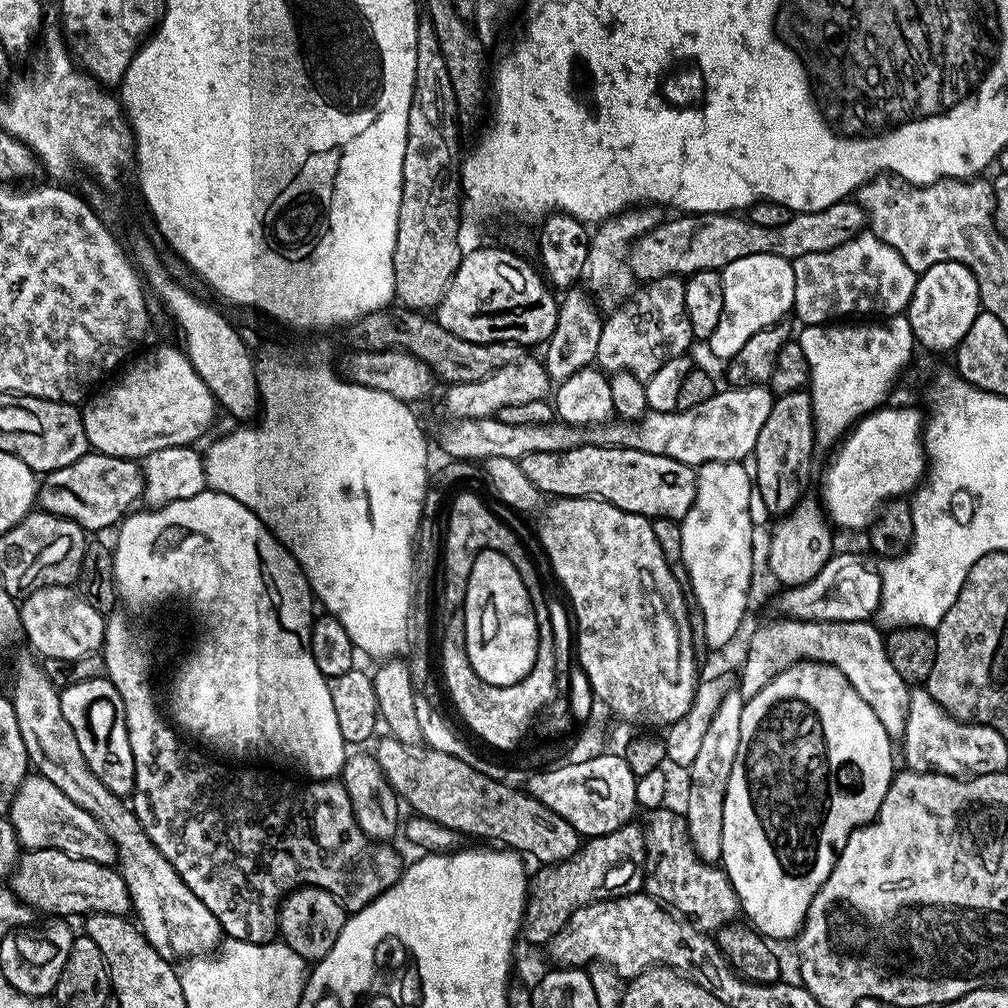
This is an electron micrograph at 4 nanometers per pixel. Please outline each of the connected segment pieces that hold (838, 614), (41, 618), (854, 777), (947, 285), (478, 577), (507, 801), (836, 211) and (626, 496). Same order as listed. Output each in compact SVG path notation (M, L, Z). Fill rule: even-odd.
M837 551L810 578L810 582L788 586L777 598L780 607L779 615L790 620L806 622L858 622L871 621L880 609L880 574L875 567L871 568L860 556L852 552Z
M75 587L39 588L20 604L22 636L32 643L31 651L50 660L77 660L101 651L105 617Z
M799 660L792 664L782 674L778 674L758 694L747 697L742 710L742 738L738 738L738 758L734 758L734 770L730 770L730 782L726 786L726 802L722 806L722 854L719 863L728 876L728 881L734 886L736 897L740 899L740 911L746 917L747 923L755 928L761 936L769 941L791 941L799 933L804 924L806 910L810 908L810 902L814 894L830 878L830 870L834 870L836 859L840 857L842 846L846 846L846 838L855 828L862 828L870 823L878 814L882 806L882 798L886 798L886 790L890 790L890 782L894 775L892 768L892 744L893 737L886 734L882 722L878 722L878 714L866 706L864 699L850 686L850 678L842 674L829 664L823 664L817 660Z
M938 262L916 277L914 294L910 298L906 315L912 337L922 349L951 353L966 338L966 330L982 311L980 291L974 274L962 262Z
M484 552L484 556L480 556L480 560L476 563L476 572L472 572L472 584L468 584L468 652L472 656L474 671L480 672L482 679L492 680L492 684L501 684L502 686L514 686L522 678L526 678L526 674L530 674L536 661L532 656L532 652L536 652L536 624L532 624L532 608L528 608L528 600L531 595L524 596L520 576L516 576L516 572L511 572L511 570L512 564L505 562L504 556L495 556L495 554Z
M385 738L374 749L374 755L397 797L407 807L409 804L415 815L430 818L430 822L438 822L438 826L450 826L450 830L460 833L461 837L481 836L484 839L481 841L499 842L513 852L527 854L529 857L532 855L534 859L541 860L539 863L544 866L561 864L580 849L582 843L580 833L574 830L574 826L570 826L570 822L566 822L566 818L562 818L562 814L554 814L554 810L542 806L542 802L528 795L527 791L512 792L511 783L486 778L486 774L478 774L474 766L450 754L442 754L438 750L420 744L403 744Z
M851 199L839 200L834 206L826 206L826 210L794 214L786 226L773 228L758 226L740 214L722 212L710 216L680 214L675 218L665 219L633 243L630 267L637 281L661 280L667 276L687 278L694 272L723 270L737 258L746 258L746 254L778 254L794 261L806 254L834 250L866 228L863 206Z
M583 444L565 452L526 454L519 464L526 477L548 498L593 496L630 514L677 522L694 506L696 468L662 454L646 454L637 448Z

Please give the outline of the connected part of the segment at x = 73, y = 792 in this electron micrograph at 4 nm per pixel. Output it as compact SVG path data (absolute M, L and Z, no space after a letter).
M27 655L16 660L10 699L18 718L18 730L22 730L22 742L26 746L29 765L39 775L54 782L54 786L58 786L58 790L62 790L70 802L82 806L82 810L93 816L116 843L116 851L120 855L118 871L124 877L128 893L132 895L138 927L150 946L154 946L154 950L158 950L158 954L170 962L175 961L175 956L195 958L215 953L222 943L218 918L210 912L206 902L202 902L202 898L190 890L190 886L182 880L178 870L163 856L158 846L154 846L131 807L121 797L106 790L90 766L86 766L78 738L74 738L74 730L70 730L70 722L66 722L62 714L60 693L52 683L52 677L47 676L35 655Z

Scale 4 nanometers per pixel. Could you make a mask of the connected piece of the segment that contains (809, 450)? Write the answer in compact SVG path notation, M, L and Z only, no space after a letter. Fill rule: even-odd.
M801 390L776 396L772 409L762 431L754 453L754 488L761 492L766 510L779 518L793 512L796 505L805 499L808 479L812 476L812 455L818 452L816 443L816 423L812 417L812 398Z

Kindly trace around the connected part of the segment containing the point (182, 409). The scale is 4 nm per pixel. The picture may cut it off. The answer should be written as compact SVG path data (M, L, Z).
M164 344L153 352L143 352L141 351L119 373L121 376L105 390L104 396L93 395L83 405L84 429L91 451L114 458L139 461L145 456L154 454L154 450L166 450L170 446L187 448L195 445L197 443L195 440L202 439L207 434L208 427L215 422L216 412L218 413L216 398L210 386L206 386L206 382L198 374L198 370L194 370L183 347L171 348L170 345Z

